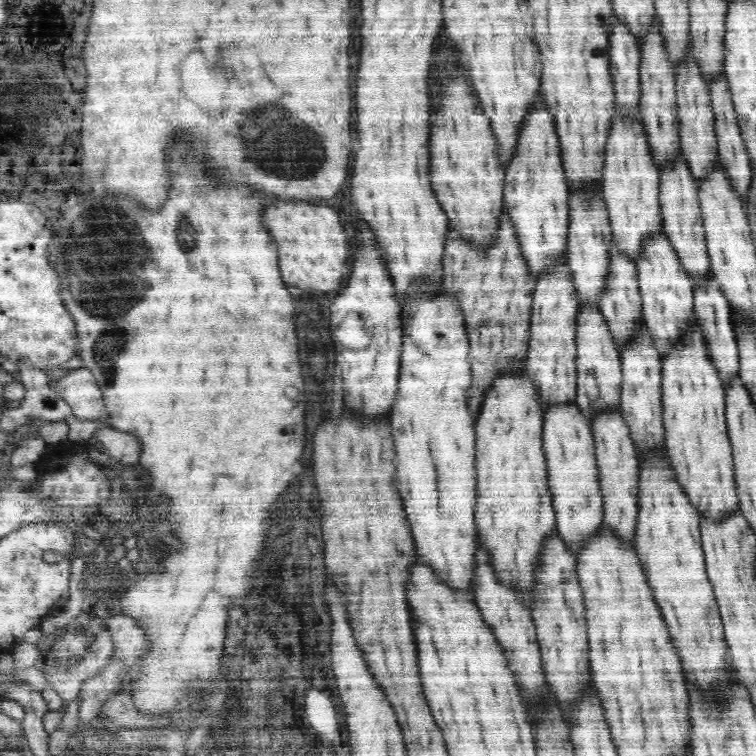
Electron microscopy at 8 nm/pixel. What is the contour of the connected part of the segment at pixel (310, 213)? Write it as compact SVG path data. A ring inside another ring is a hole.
M278 200L272 206L264 210L264 222L268 222L268 230L272 230L272 236L276 238L278 244L278 260L280 260L280 272L284 282L296 288L312 288L312 290L322 290L330 292L342 286L344 274L348 274L348 238L340 226L338 212L330 206L320 206L320 204L310 204L310 202L300 202L295 200Z

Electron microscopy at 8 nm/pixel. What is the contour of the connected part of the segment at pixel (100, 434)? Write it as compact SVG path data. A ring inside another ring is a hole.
M98 428L94 433L104 452L117 460L119 467L138 462L141 442L135 434L112 428Z

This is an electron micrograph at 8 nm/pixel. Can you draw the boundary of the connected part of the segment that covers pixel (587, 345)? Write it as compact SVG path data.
M588 303L579 307L577 318L579 325L576 326L576 371L578 372L575 404L582 412L582 416L591 424L598 412L620 412L623 384L621 353L613 342L612 334L598 304Z

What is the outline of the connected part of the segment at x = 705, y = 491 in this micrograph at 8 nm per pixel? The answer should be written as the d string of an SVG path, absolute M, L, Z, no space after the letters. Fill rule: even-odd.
M695 316L692 322L692 334L661 362L665 450L690 505L704 520L724 521L740 512L733 452L725 422L725 391Z

